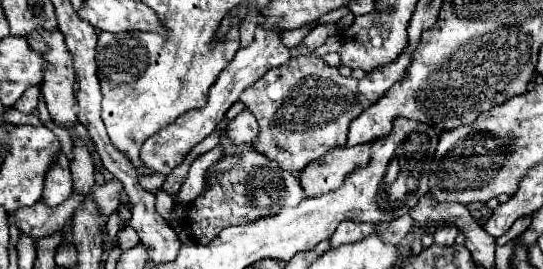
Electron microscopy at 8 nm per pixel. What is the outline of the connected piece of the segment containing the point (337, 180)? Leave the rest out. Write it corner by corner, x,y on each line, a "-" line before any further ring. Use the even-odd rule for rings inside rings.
355,145
355,147
331,147
321,159
307,163
307,167
299,175
299,183
303,187
305,197
323,195
331,189
341,187
343,179
369,163
371,145

